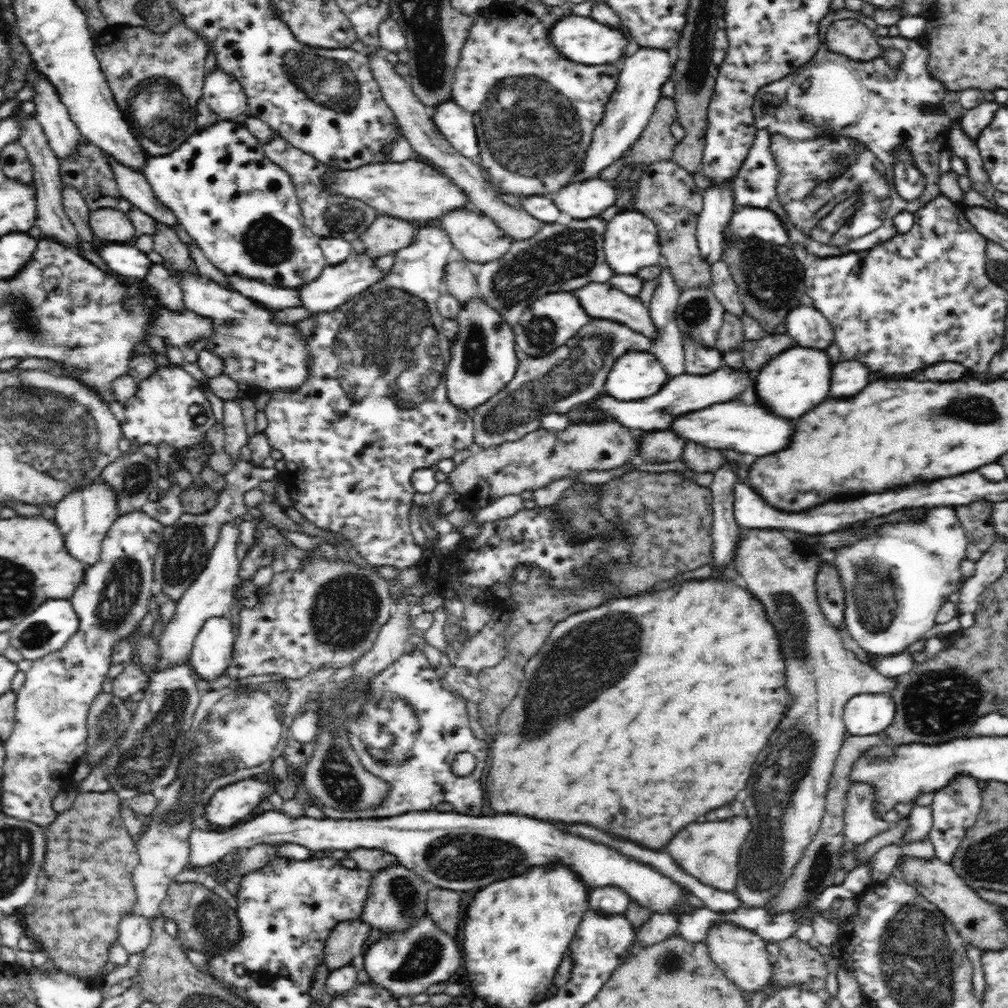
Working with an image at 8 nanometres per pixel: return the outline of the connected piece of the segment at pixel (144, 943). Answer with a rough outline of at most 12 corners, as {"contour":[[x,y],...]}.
{"contour":[[128,914],[117,941],[128,954],[142,953],[151,941],[151,920]]}

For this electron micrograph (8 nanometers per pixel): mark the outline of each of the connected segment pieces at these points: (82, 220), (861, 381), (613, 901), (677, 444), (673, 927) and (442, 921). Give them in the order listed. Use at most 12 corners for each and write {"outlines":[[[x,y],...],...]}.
{"outlines":[[[62,186],[62,205],[79,237],[96,239],[87,202],[75,188]],[[843,360],[832,370],[832,396],[858,394],[868,367]],[[616,886],[589,890],[589,909],[624,914],[632,899]],[[672,432],[642,438],[638,458],[676,462],[686,442]],[[652,914],[634,944],[652,946],[678,933],[676,914]],[[458,891],[428,892],[427,916],[448,936],[460,938]]]}

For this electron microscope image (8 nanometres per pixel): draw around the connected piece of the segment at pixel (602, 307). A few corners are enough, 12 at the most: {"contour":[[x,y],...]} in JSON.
{"contour":[[610,282],[574,290],[591,318],[622,322],[651,338],[658,329],[639,297]]}

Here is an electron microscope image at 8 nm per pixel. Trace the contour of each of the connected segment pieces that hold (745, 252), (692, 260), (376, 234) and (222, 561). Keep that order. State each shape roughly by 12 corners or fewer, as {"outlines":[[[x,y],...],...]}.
{"outlines":[[[735,240],[722,253],[745,310],[772,334],[805,293],[787,246]],[[672,160],[646,163],[633,202],[656,223],[680,292],[711,289],[695,235],[703,191]],[[378,214],[357,236],[376,259],[410,246],[417,225]],[[224,522],[206,568],[157,641],[151,672],[190,663],[210,617],[229,616],[239,522]]]}

